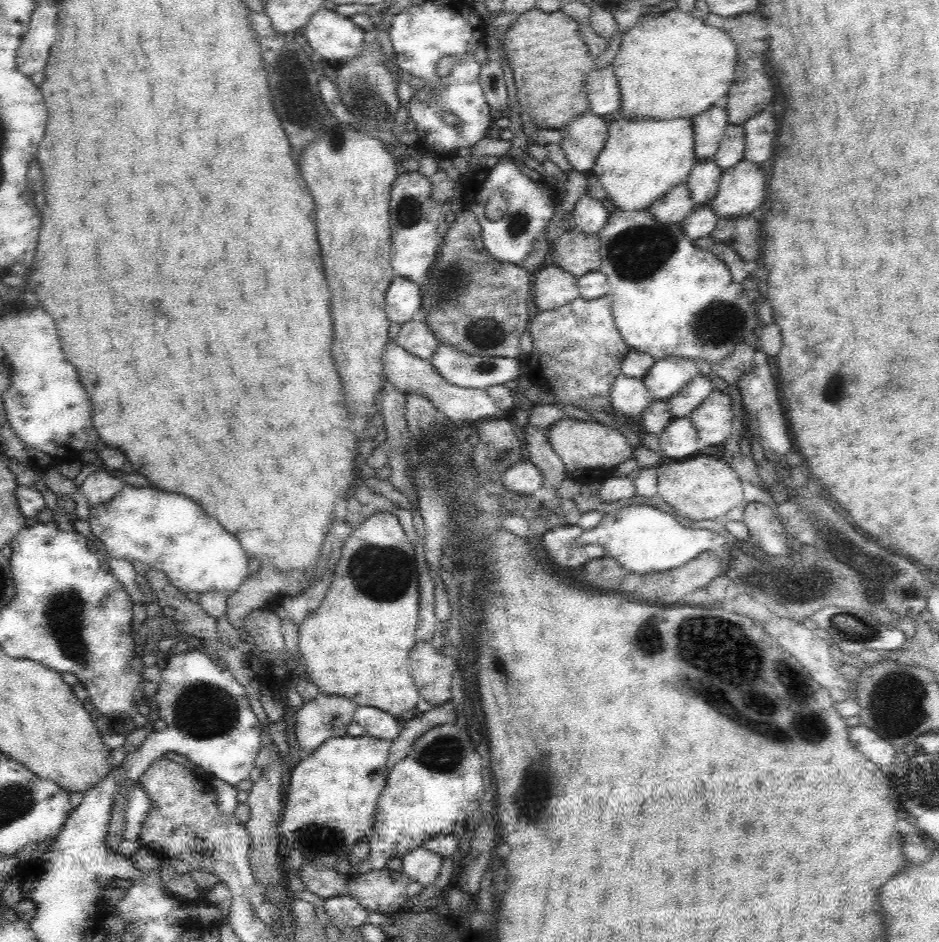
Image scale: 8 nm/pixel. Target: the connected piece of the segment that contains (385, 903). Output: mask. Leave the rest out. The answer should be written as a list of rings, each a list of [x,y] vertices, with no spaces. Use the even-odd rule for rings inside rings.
[[[383,869],[351,875],[348,889],[349,895],[368,912],[388,916],[399,911],[402,902],[409,902],[406,889],[410,883],[410,878],[404,873]]]

